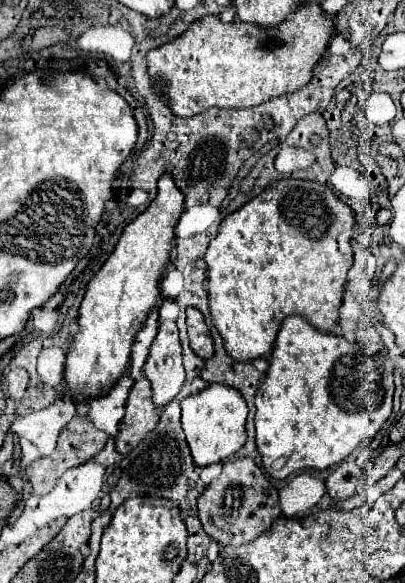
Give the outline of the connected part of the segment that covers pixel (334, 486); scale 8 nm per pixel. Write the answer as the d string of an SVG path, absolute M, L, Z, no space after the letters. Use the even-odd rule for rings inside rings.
M345 461L341 463L329 477L327 477L327 493L339 501L351 497L357 489L357 483L361 479L363 471L355 461Z

